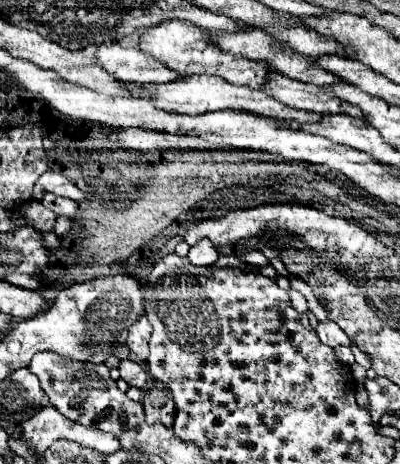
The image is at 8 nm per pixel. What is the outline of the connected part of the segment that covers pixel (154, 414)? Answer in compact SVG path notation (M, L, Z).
M155 385L153 389L143 391L143 407L145 407L145 417L149 425L165 425L171 427L175 419L175 403L171 391L167 391L161 385Z

